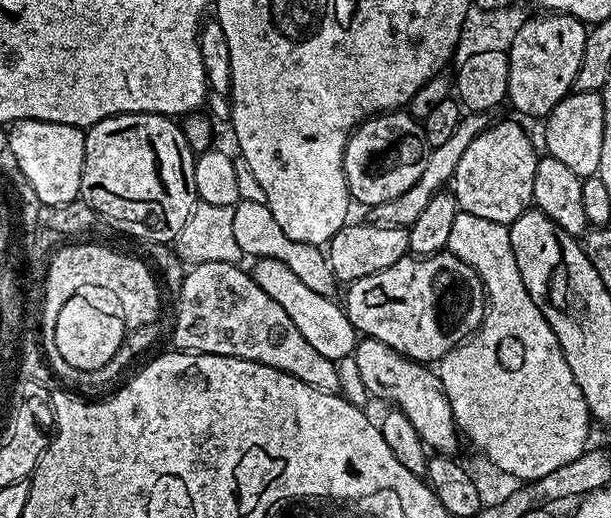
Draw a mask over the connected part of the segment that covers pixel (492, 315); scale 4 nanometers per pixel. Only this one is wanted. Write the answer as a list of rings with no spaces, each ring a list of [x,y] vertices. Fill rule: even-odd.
[[[458,214],[453,220],[453,228],[449,233],[446,251],[453,253],[454,256],[461,258],[466,264],[475,268],[479,279],[483,281],[483,290],[487,293],[487,299],[491,303],[490,308],[483,314],[482,326],[475,331],[474,336],[464,340],[458,348],[454,348],[449,354],[445,354],[437,364],[437,375],[439,381],[443,383],[443,389],[451,403],[451,409],[455,415],[455,423],[461,429],[462,435],[466,439],[468,436],[501,471],[508,472],[511,476],[516,476],[519,482],[540,480],[545,474],[553,474],[553,470],[557,470],[569,462],[573,462],[588,447],[587,424],[589,425],[589,413],[585,398],[581,394],[577,382],[573,382],[573,370],[569,370],[569,362],[565,362],[565,354],[561,350],[561,346],[557,342],[557,338],[553,334],[549,322],[545,322],[541,310],[537,310],[535,304],[523,302],[525,293],[523,283],[521,282],[521,274],[517,270],[517,262],[513,258],[513,250],[509,242],[508,225],[489,222],[485,218],[477,218],[476,216]]]

